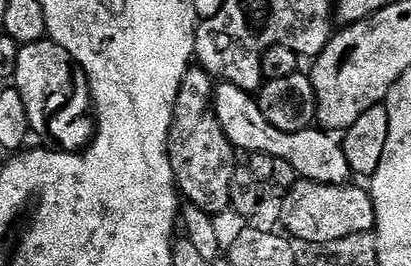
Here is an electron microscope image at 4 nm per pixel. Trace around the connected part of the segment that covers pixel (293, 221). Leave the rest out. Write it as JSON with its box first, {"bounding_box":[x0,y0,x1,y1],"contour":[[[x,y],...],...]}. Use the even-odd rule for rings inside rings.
{"bounding_box":[282,179,374,247],"contour":[[[298,179],[285,190],[282,201],[282,221],[291,238],[300,238],[323,247],[330,240],[338,240],[353,232],[368,232],[374,228],[374,204],[365,188],[357,189],[354,183],[325,185]]]}

